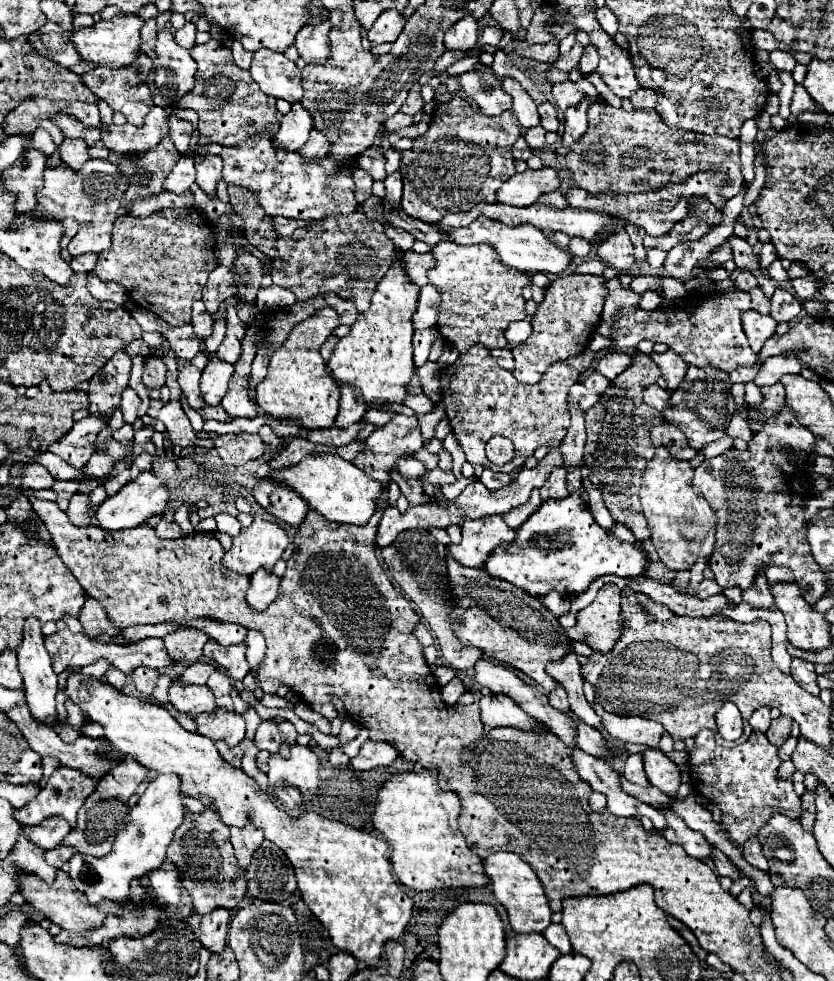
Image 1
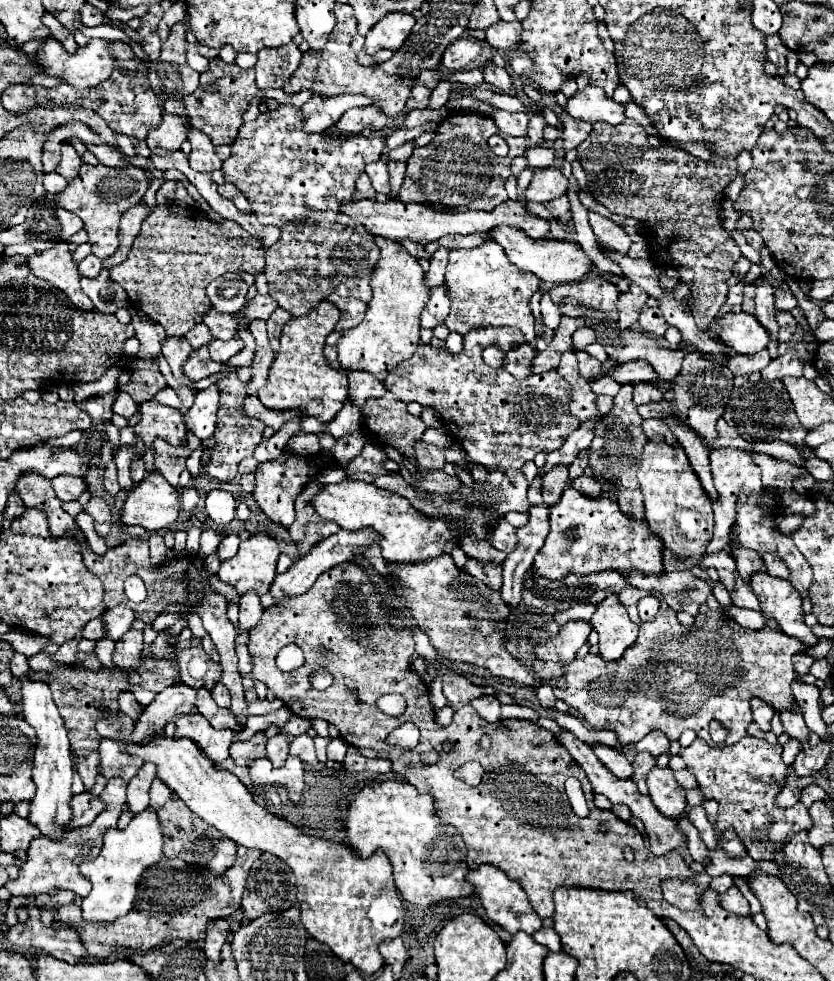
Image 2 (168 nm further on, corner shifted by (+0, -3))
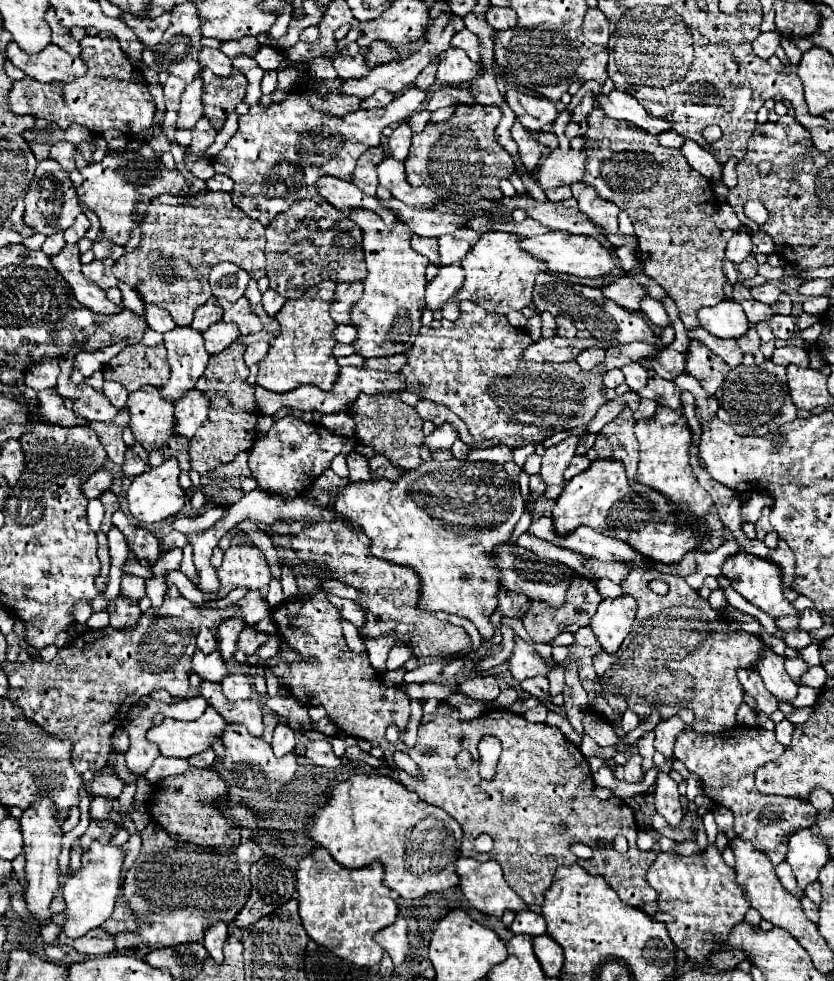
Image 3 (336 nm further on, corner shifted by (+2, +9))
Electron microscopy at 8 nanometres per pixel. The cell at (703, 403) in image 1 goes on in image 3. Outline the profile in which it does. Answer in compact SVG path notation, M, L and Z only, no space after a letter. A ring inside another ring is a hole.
M691 340L689 350L687 350L685 374L695 376L709 396L717 392L717 388L721 386L729 370L731 368L719 356L715 356L711 350L707 350L697 340Z

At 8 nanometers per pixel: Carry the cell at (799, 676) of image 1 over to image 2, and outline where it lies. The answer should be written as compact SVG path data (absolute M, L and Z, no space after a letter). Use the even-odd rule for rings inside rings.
M797 654L797 656L793 656L793 666L795 666L795 672L799 674L799 676L805 676L805 674L809 674L809 668L811 668L811 664L813 664L813 656L809 656L809 654Z

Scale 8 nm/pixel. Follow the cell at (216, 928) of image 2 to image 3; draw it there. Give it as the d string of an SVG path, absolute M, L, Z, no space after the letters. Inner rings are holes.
M217 922L211 928L207 928L207 932L205 932L203 946L207 948L211 958L219 960L219 964L223 962L223 942L227 940L227 936L229 936L229 932L227 932L227 924L225 922Z

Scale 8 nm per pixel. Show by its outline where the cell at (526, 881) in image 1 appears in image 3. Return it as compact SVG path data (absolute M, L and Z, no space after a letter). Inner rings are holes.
M461 856L457 860L457 874L461 876L459 886L465 898L479 912L501 918L507 910L529 910L527 902L509 888L497 860L479 862L475 858Z

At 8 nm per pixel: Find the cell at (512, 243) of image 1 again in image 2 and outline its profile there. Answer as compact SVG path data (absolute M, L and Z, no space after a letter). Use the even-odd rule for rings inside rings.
M501 226L489 232L489 236L499 242L507 254L507 258L521 270L533 272L535 276L539 276L543 282L547 284L567 284L567 282L577 282L581 280L585 274L589 274L593 270L593 260L583 252L583 248L577 242L569 242L569 240L553 240L553 238L545 238L545 240L533 240L529 236L525 236L521 230L517 228L509 228L509 226Z

